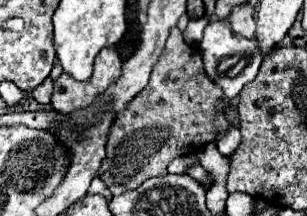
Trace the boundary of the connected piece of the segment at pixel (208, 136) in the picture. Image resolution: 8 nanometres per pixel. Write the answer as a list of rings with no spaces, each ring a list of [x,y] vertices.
[[[178,27],[170,31],[166,49],[154,65],[148,87],[138,93],[128,109],[114,121],[108,137],[108,157],[98,175],[108,185],[112,195],[136,189],[148,177],[168,173],[166,167],[174,157],[198,153],[212,141],[212,109],[222,99],[222,89],[204,73],[202,57],[192,49]]]

